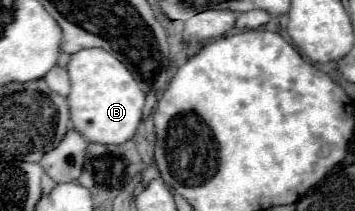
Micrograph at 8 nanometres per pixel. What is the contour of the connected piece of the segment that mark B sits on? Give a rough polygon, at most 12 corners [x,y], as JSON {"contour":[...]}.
{"contour":[[113,54],[71,56],[67,100],[87,142],[123,144],[145,94]]}

